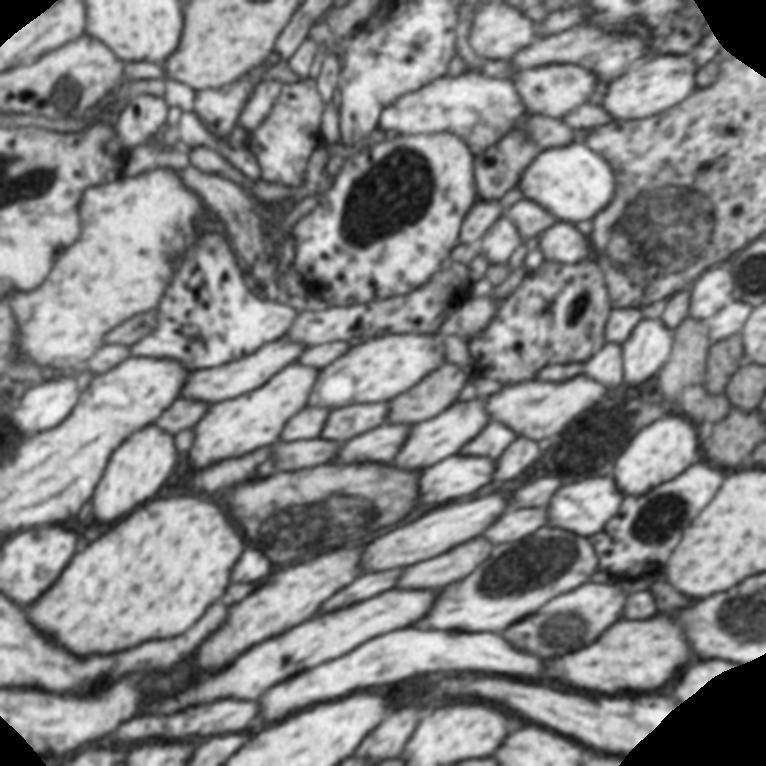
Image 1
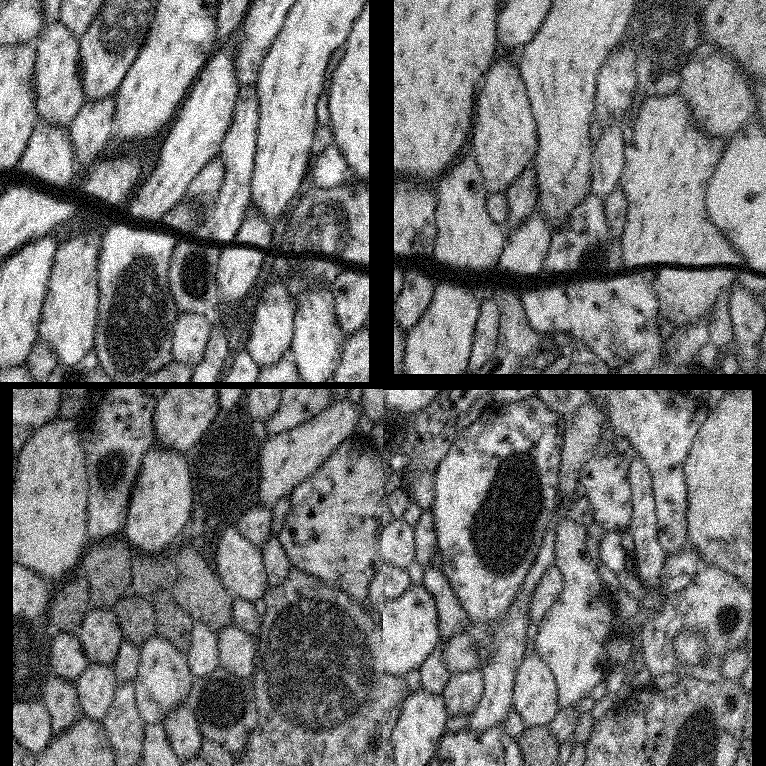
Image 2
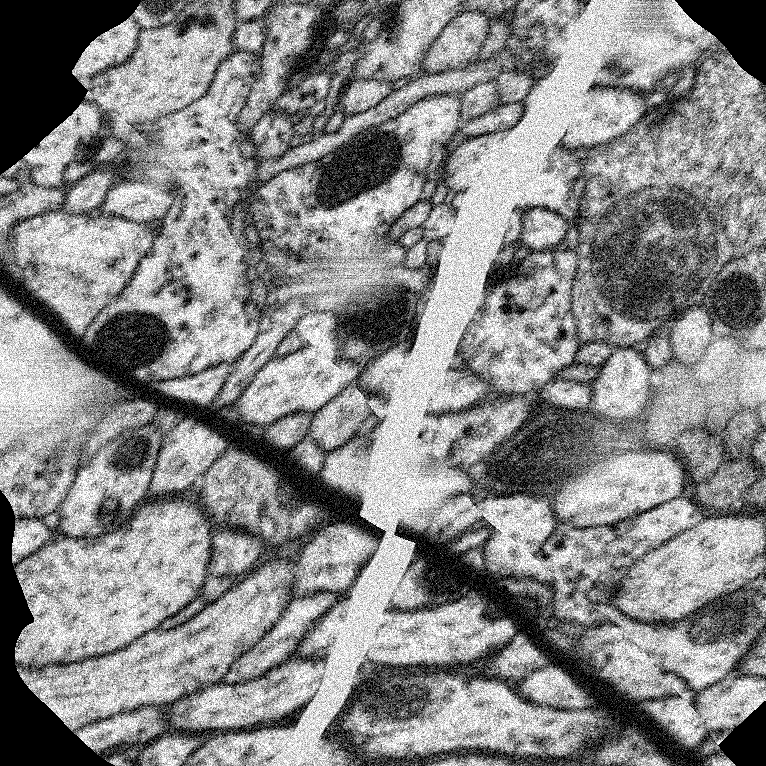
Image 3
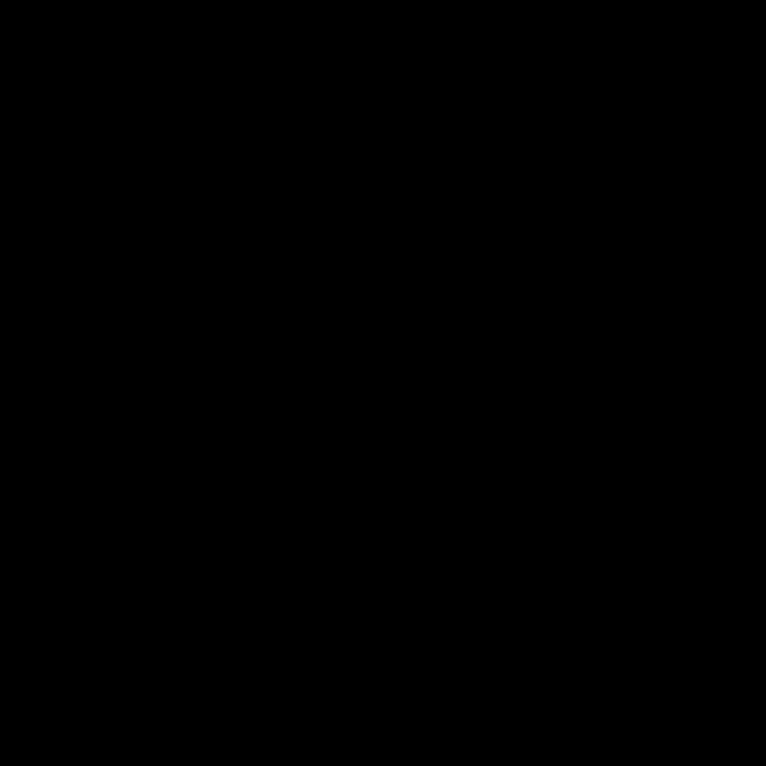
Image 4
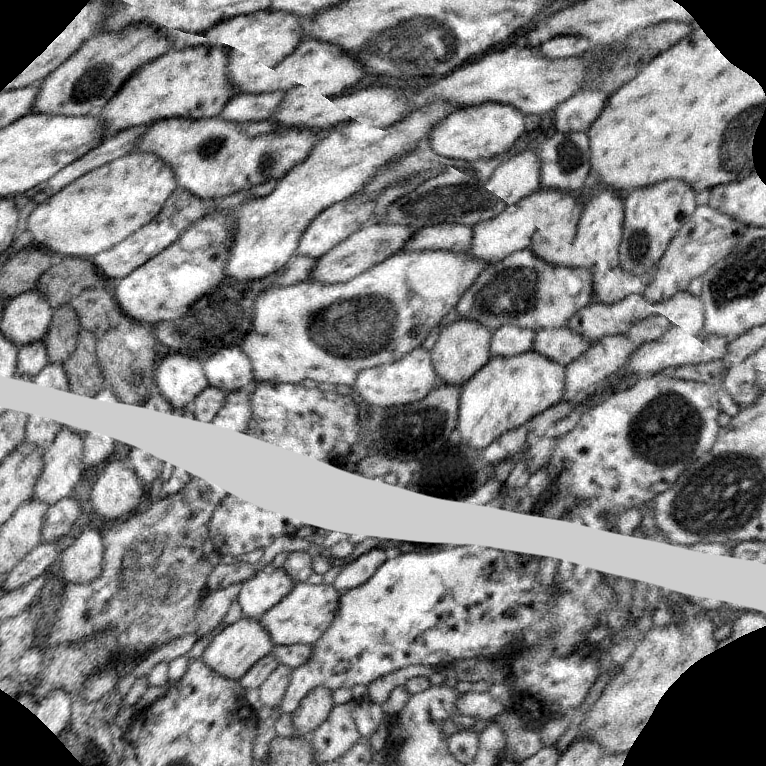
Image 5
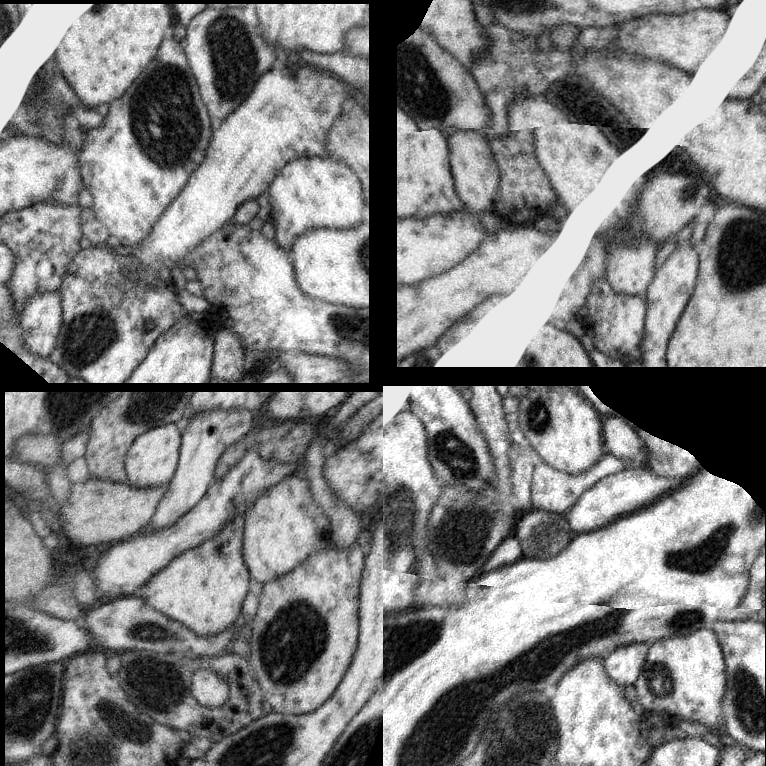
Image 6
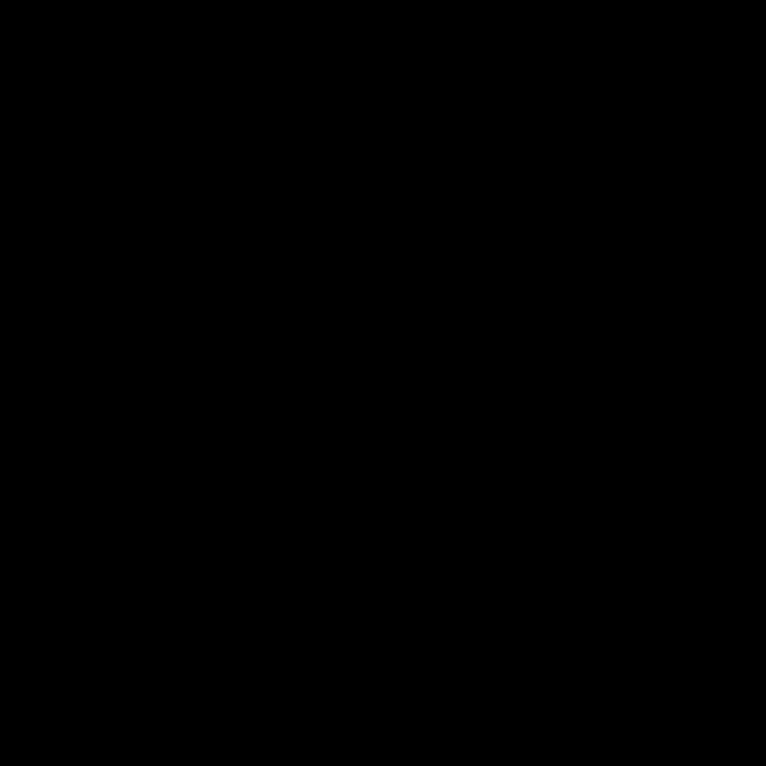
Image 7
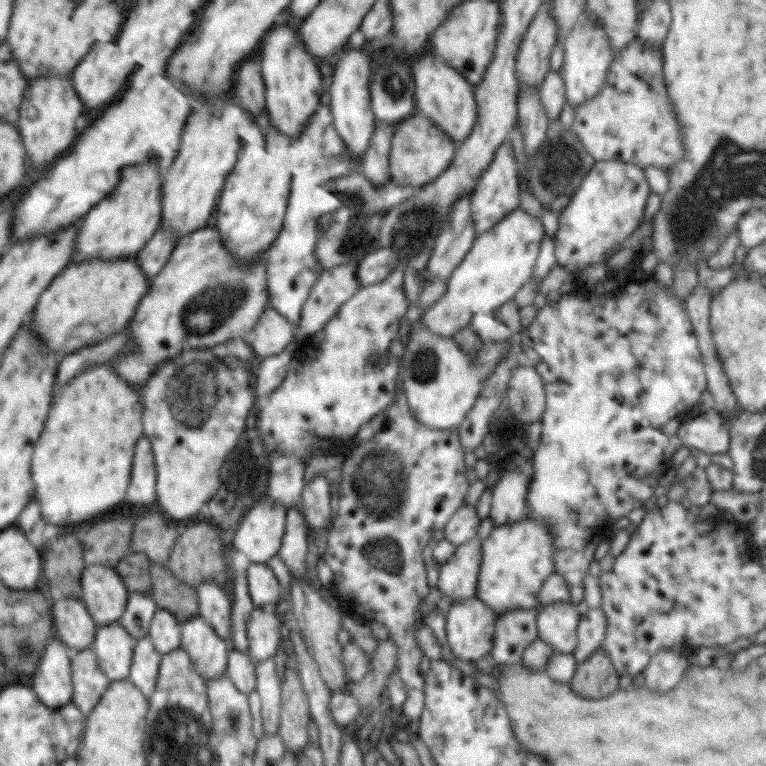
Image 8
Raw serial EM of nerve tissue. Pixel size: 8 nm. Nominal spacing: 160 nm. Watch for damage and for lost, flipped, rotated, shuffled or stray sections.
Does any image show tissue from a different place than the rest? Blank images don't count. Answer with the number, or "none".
6

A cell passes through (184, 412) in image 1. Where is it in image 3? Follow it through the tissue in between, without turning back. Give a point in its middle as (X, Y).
(130, 412)

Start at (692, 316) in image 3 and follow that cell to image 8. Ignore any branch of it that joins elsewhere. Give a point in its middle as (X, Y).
(264, 629)

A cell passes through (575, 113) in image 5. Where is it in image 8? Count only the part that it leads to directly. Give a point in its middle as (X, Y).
(378, 21)

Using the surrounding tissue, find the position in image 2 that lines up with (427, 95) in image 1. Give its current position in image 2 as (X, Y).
(531, 614)

